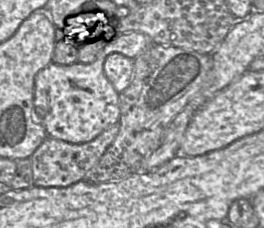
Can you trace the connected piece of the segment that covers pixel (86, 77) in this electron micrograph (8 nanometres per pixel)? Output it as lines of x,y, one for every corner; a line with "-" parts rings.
142,33
118,34
104,44
91,63
58,65
51,62
41,69
34,78
33,109
48,137
73,144
86,143
108,127
117,125
120,118
119,93
104,74
104,61
113,53
135,59
150,45
150,40

